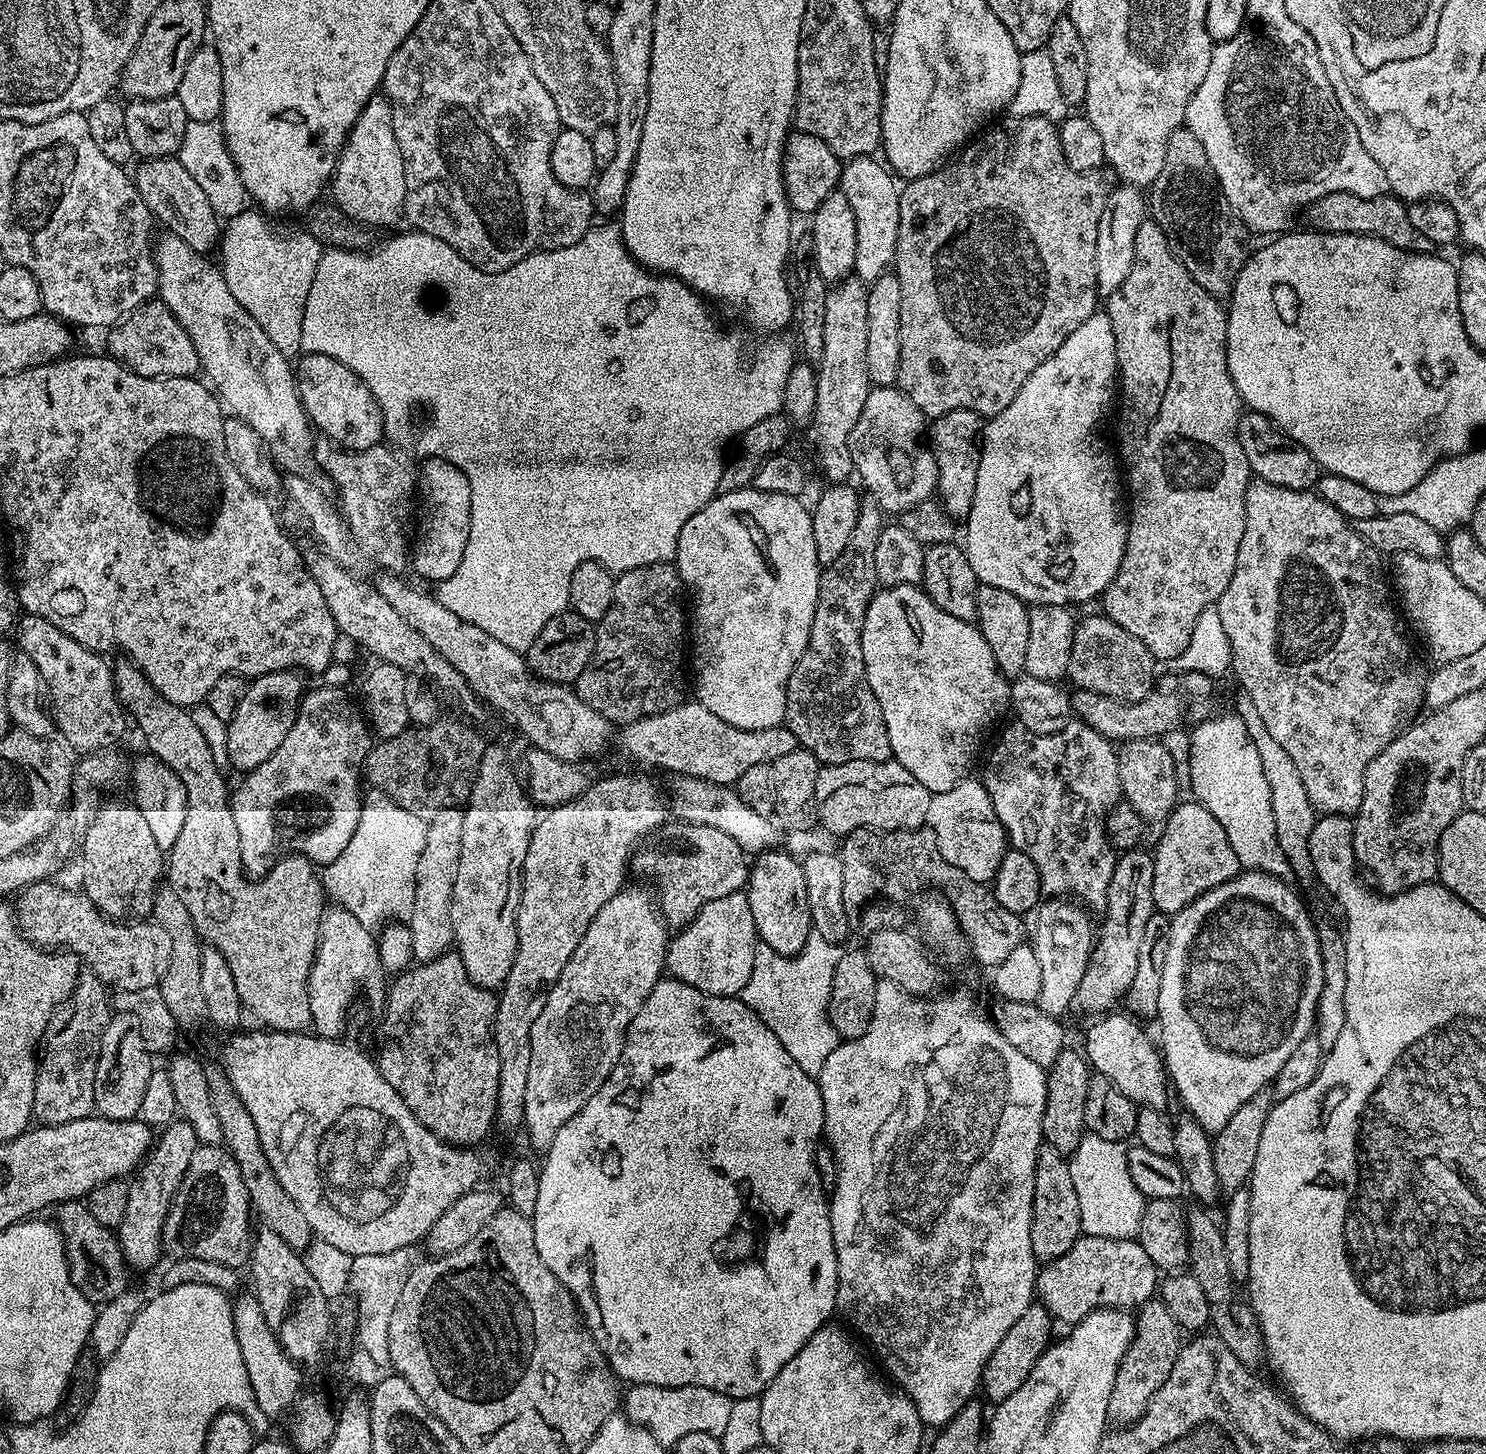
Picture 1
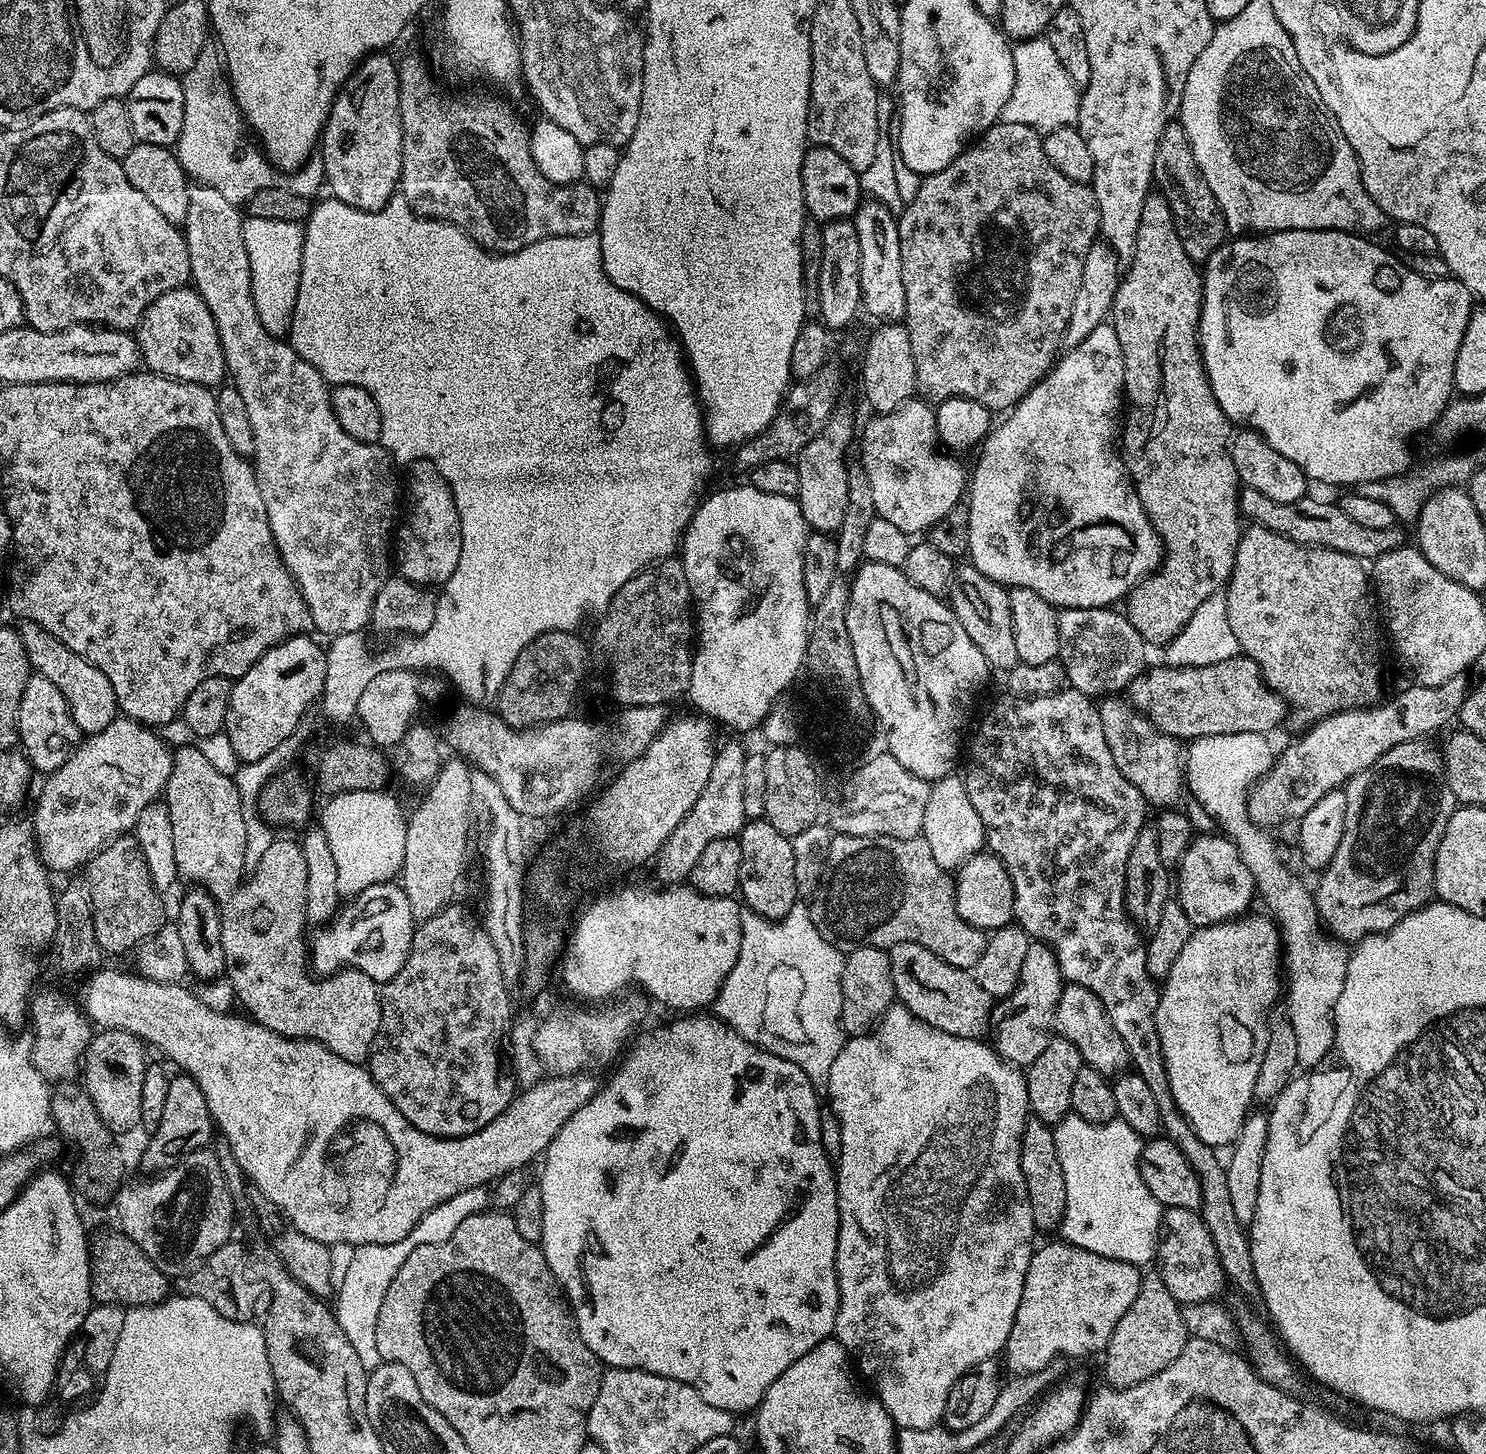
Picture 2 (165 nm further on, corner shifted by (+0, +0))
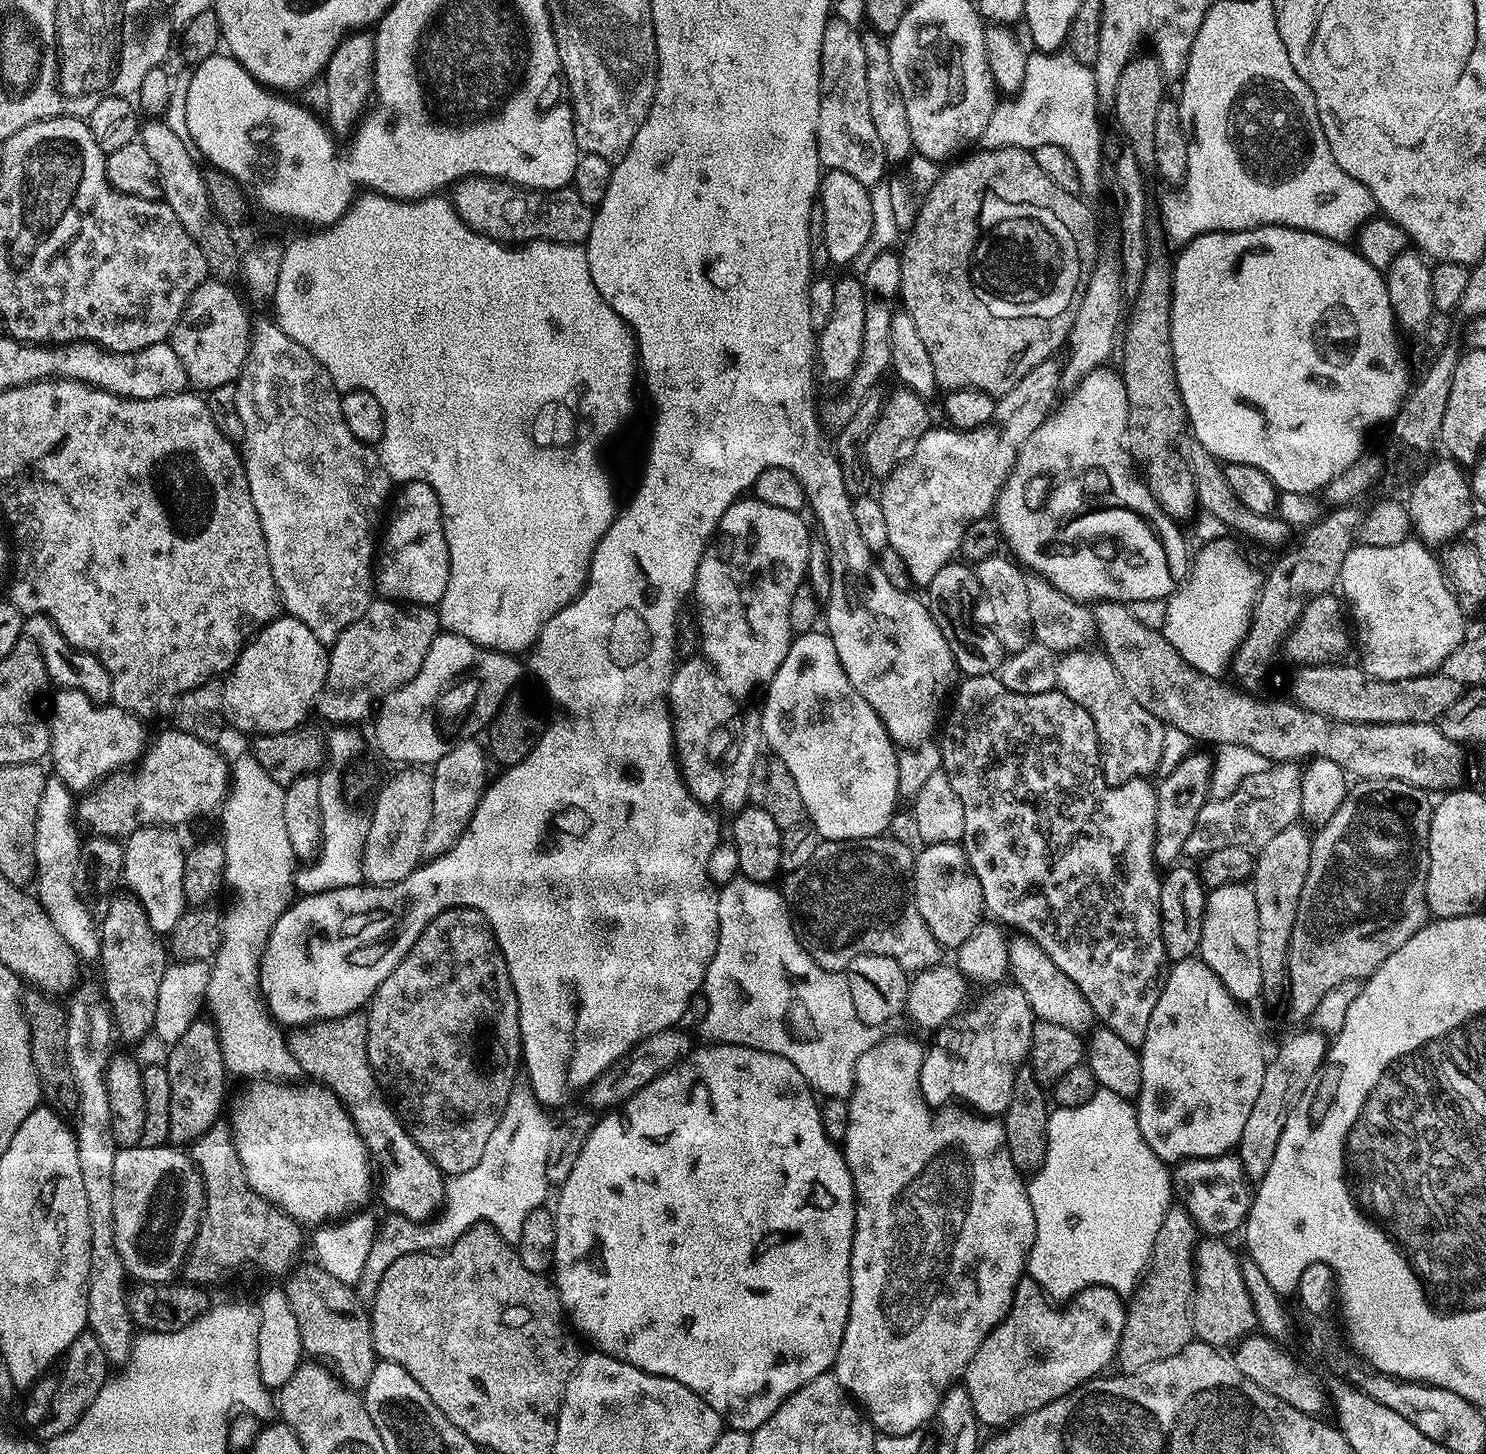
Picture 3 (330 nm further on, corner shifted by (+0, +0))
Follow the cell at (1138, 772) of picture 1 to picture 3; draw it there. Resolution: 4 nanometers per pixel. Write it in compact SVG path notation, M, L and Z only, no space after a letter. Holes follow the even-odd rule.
M1092 651L1065 652L1057 659L1056 688L1065 692L1070 698L1074 698L1074 702L1082 705L1086 714L1090 714L1090 718L1094 718L1094 730L1098 734L1104 777L1108 784L1119 786L1131 780L1151 777L1151 772L1155 773L1160 766L1166 726L1161 720L1154 718L1154 714L1150 714L1150 710L1138 706L1134 694L1130 694L1130 690L1124 688L1122 678L1118 678L1118 670L1114 670L1114 666L1109 662L1103 651Z

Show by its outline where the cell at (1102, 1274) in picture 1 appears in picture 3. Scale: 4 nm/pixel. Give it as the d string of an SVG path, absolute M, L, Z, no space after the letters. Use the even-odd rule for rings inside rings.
M1025 1274L1014 1290L1014 1298L1006 1318L984 1339L982 1346L978 1346L962 1377L962 1387L970 1394L977 1421L981 1425L1011 1425L1020 1417L1028 1416L1088 1381L1097 1379L1104 1367L1116 1360L1116 1347L1122 1338L1125 1311L1125 1301L1117 1292L1097 1284L1077 1292L1063 1307L1057 1306L1044 1295L1043 1290L1032 1281L1032 1277Z

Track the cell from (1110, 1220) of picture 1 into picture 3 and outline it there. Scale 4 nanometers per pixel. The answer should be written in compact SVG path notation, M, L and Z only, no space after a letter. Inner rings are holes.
M1097 1087L1096 1093L1092 1096L1090 1102L1073 1108L1057 1107L1048 1118L1048 1145L1046 1146L1044 1165L1027 1181L1027 1185L1030 1206L1034 1210L1036 1233L1034 1234L1034 1246L1028 1255L1026 1272L1027 1275L1032 1277L1032 1281L1043 1290L1044 1295L1056 1302L1067 1302L1077 1292L1097 1284L1114 1290L1122 1298L1131 1297L1132 1293L1136 1291L1138 1281L1143 1277L1148 1267L1149 1260L1152 1259L1152 1247L1154 1246L1154 1238L1158 1238L1158 1226L1162 1226L1162 1218L1166 1218L1166 1214L1174 1200L1172 1173L1169 1165L1160 1160L1158 1154L1154 1154L1154 1150L1150 1150L1146 1138L1142 1138L1142 1130L1138 1126L1133 1101L1123 1100L1118 1094L1114 1094L1105 1088Z

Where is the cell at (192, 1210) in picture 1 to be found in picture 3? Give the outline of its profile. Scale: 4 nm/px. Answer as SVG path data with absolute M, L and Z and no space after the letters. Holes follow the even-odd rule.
M176 1146L120 1148L114 1158L114 1242L133 1281L166 1284L181 1271L204 1214L204 1180L187 1151Z

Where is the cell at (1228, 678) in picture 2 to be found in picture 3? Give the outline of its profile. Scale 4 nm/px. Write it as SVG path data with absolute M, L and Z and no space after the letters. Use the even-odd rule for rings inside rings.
M1329 662L1297 667L1295 669L1297 672L1292 676L1292 693L1290 693L1292 703L1331 720L1355 724L1436 724L1440 717L1446 714L1446 710L1450 710L1450 706L1458 702L1462 691L1462 686L1442 670L1405 680L1379 680L1366 674L1363 668L1355 663L1352 663L1353 665L1344 663Z

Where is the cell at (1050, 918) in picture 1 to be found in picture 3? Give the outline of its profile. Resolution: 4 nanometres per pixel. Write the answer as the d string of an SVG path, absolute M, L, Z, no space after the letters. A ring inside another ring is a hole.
M1012 982L985 992L988 993L972 1009L969 1007L967 1011L957 1012L935 1033L936 1049L925 1055L920 1067L920 1092L930 1106L947 1105L955 1101L952 1099L957 1096L958 1099L965 1100L960 1102L969 1109L993 1118L999 1117L1010 1106L1016 1075L1025 1067L1032 1045L1032 1007L1026 994Z

